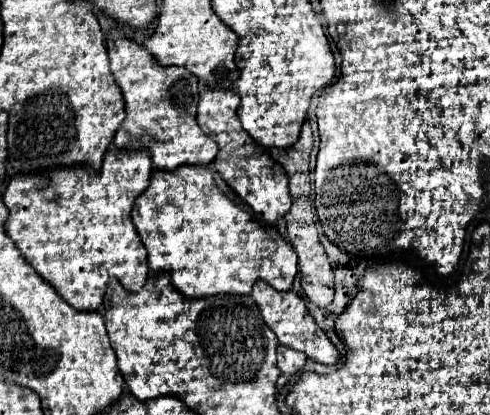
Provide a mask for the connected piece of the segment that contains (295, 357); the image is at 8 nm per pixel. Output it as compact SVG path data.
M278 345L278 369L280 369L280 377L278 377L278 389L282 389L294 375L298 375L306 363L306 355L302 351L290 349L286 345Z

